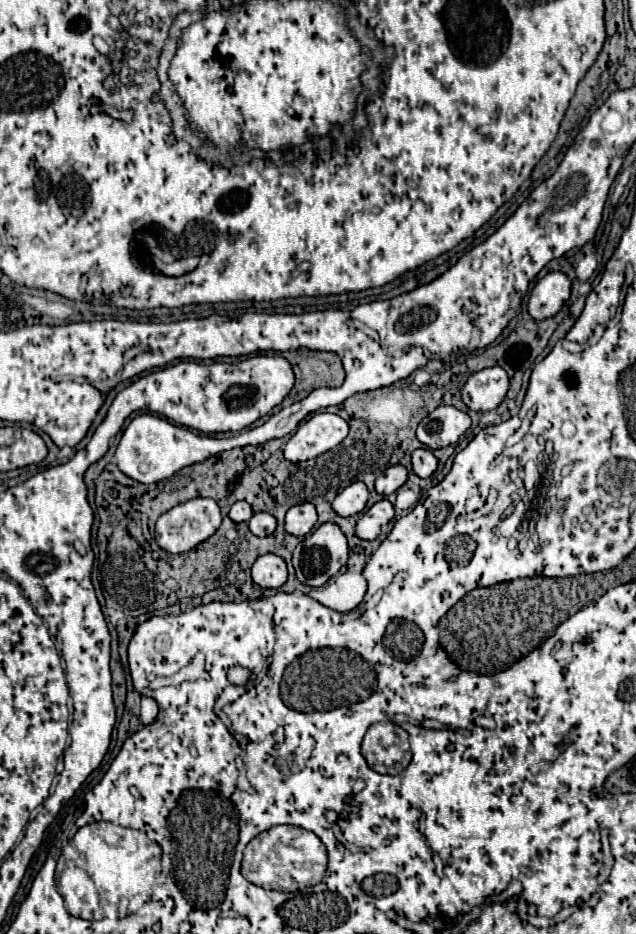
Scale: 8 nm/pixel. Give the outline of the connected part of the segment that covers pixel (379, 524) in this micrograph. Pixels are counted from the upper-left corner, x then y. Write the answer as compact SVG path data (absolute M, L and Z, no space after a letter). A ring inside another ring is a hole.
M382 499L378 503L374 503L358 521L356 525L356 537L364 539L364 541L374 541L380 533L382 527L390 523L390 519L394 519L394 507L388 499Z

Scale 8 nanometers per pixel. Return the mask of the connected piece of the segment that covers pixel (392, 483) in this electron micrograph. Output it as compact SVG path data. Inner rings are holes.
M394 465L388 467L378 479L376 479L376 491L384 497L396 493L404 483L406 483L406 469L402 465Z

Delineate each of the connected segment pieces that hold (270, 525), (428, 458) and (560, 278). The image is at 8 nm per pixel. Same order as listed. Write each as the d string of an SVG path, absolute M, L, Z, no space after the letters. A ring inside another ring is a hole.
M254 513L248 527L256 537L268 537L276 531L276 519L270 513Z
M416 449L412 453L412 469L418 477L428 479L438 467L438 459L432 455L430 449Z
M552 271L534 285L528 301L528 313L536 321L554 317L568 297L570 297L570 279L560 271Z

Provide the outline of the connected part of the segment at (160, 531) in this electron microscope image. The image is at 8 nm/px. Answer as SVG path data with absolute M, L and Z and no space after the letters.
M196 497L196 499L190 499L186 503L180 503L180 505L172 507L170 511L166 511L156 521L156 543L166 553L184 553L184 551L190 551L190 549L198 547L210 535L214 535L216 529L220 527L220 523L222 523L222 515L220 515L218 503L214 499Z

